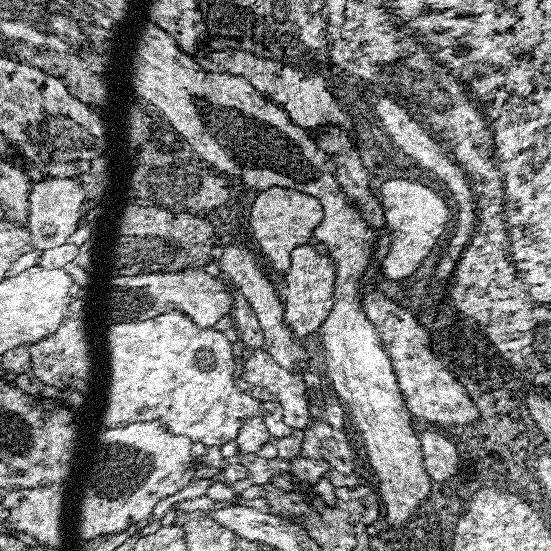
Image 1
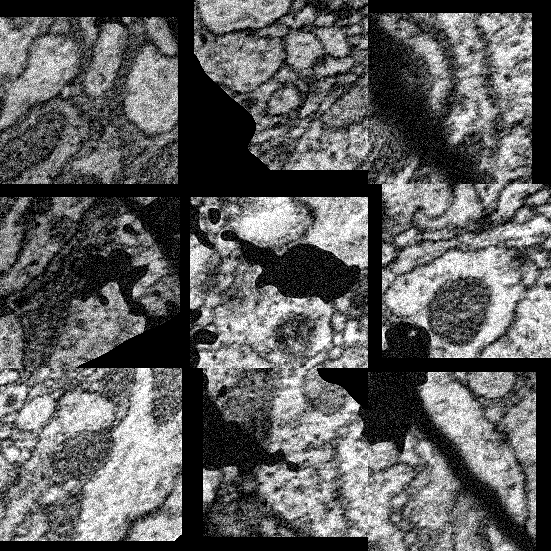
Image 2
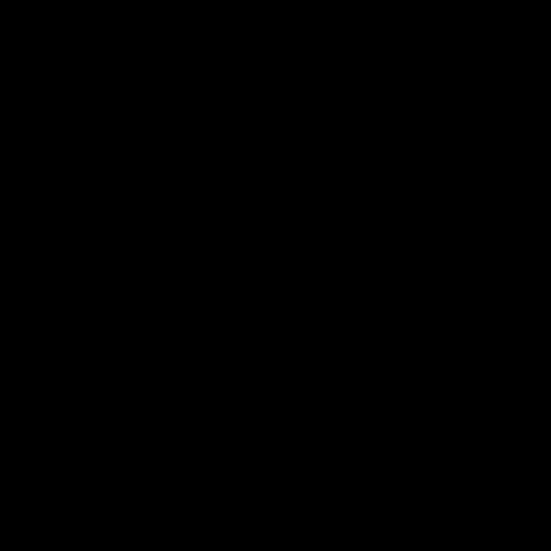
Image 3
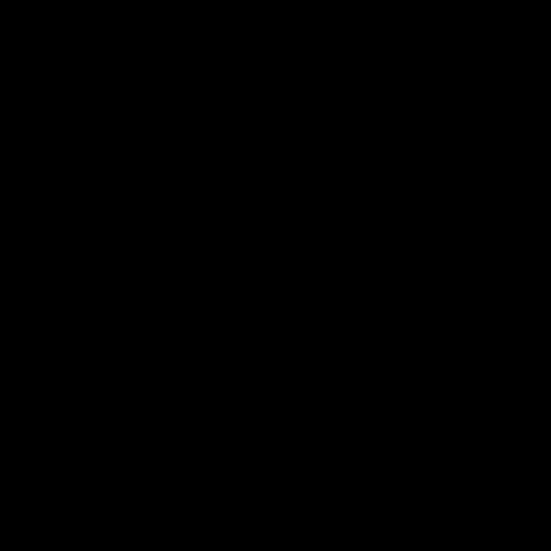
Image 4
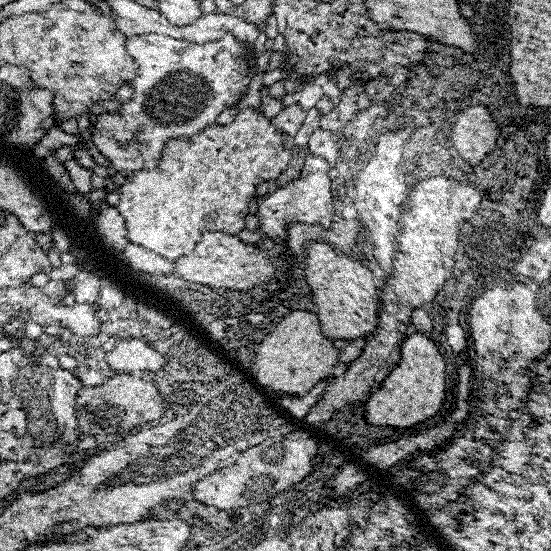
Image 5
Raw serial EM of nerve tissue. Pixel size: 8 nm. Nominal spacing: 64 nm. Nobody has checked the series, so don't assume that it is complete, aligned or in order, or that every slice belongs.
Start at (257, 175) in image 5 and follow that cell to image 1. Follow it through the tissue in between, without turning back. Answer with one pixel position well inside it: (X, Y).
(165, 371)

